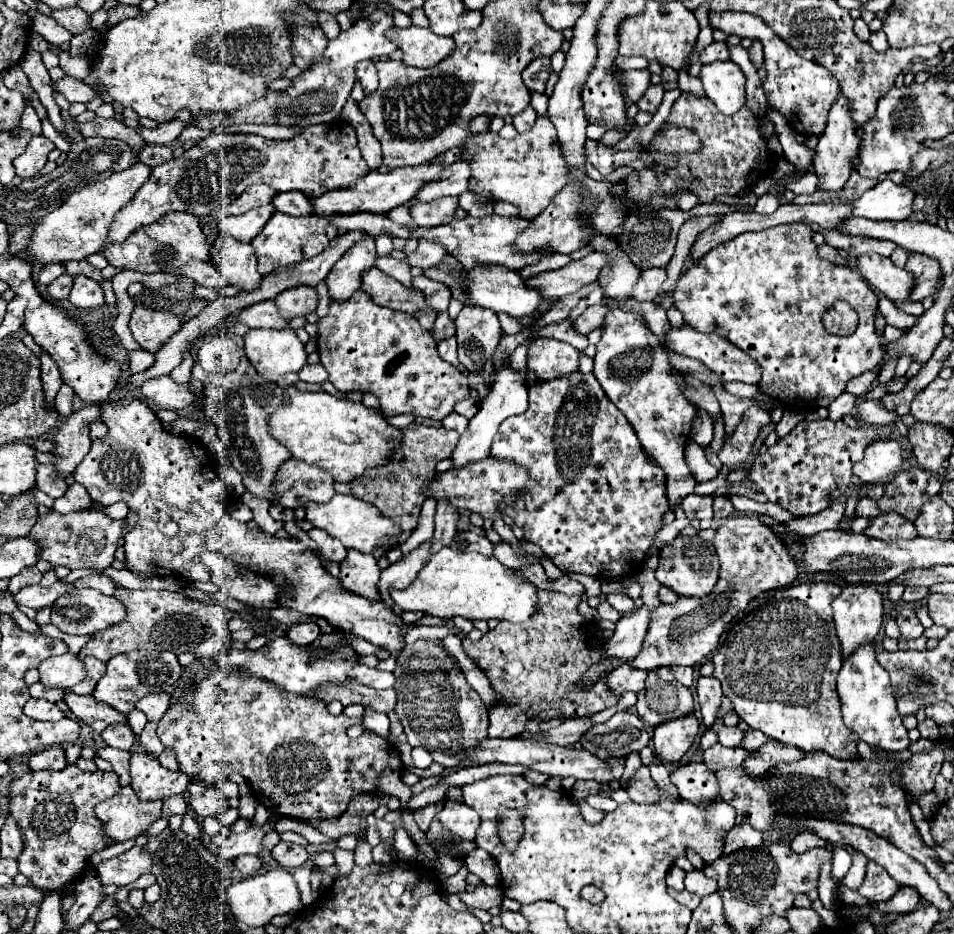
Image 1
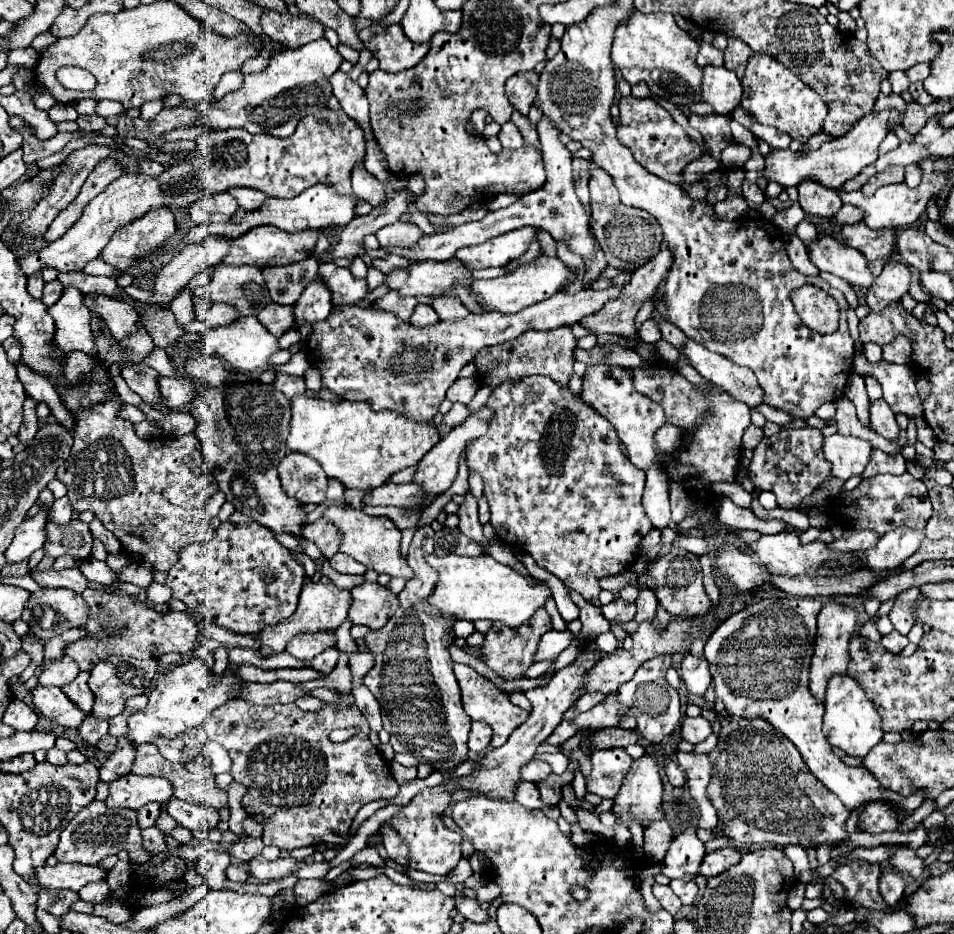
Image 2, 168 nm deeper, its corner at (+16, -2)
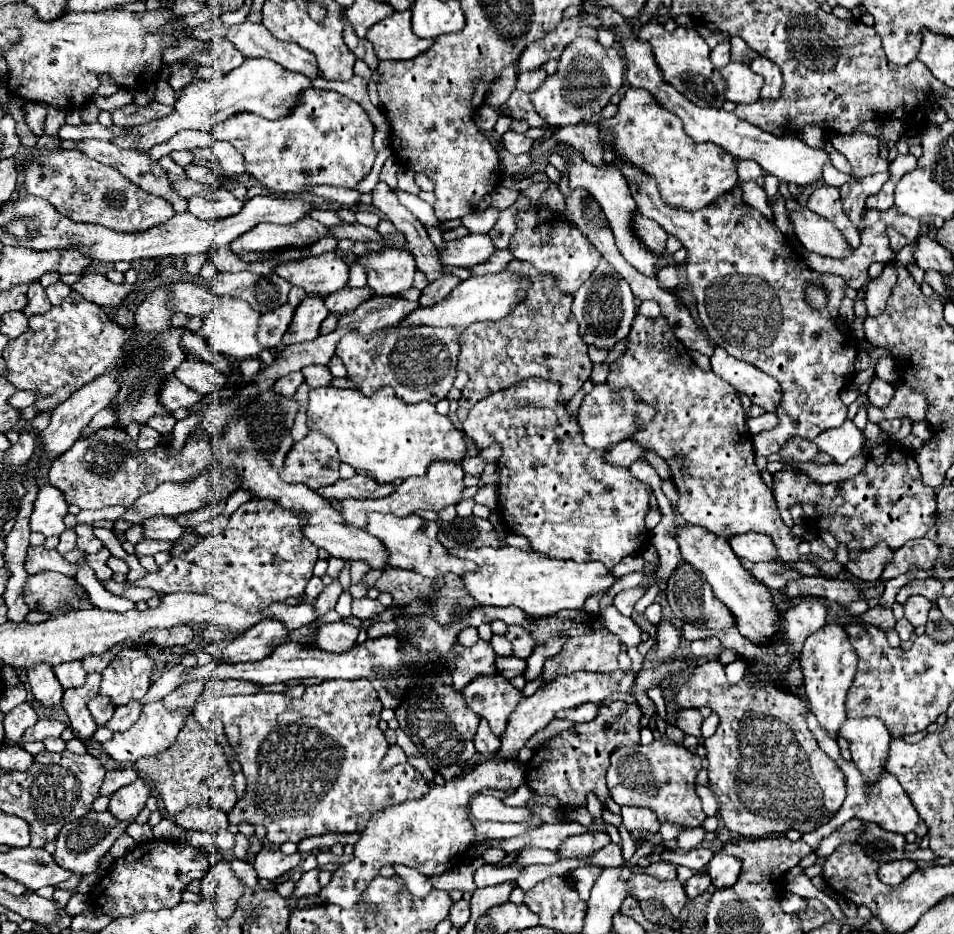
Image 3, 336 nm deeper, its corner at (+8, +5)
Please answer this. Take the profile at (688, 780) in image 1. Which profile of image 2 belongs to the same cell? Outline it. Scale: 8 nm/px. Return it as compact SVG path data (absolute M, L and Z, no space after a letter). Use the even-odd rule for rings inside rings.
M688 824L680 830L680 834L672 838L666 858L662 860L662 874L666 874L668 878L694 880L704 854L706 850L696 836L696 826Z

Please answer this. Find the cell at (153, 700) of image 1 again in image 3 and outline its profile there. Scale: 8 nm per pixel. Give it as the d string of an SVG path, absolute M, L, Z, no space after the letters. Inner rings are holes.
M132 701L132 703L124 705L124 707L116 707L116 711L114 711L112 719L106 723L106 727L110 731L114 731L114 733L122 733L122 731L130 729L138 721L140 711L142 711L140 701Z

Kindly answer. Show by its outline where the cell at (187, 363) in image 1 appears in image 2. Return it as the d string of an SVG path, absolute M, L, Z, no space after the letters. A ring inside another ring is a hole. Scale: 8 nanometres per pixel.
M182 290L170 304L170 310L176 316L176 322L180 328L184 328L188 322L196 320L194 316L194 302L192 302L192 292L190 290Z

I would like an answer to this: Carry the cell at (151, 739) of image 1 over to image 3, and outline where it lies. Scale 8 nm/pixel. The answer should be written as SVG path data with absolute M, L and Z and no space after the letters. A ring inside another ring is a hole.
M124 769L124 771L108 771L106 777L104 777L104 783L100 787L100 795L106 795L110 797L112 793L116 793L120 787L124 785L130 785L138 779L136 771L134 769Z

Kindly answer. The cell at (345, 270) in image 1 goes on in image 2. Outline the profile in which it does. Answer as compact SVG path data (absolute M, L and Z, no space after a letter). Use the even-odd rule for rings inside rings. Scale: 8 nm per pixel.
M316 278L312 284L308 284L308 288L302 292L298 302L294 304L296 322L312 324L312 322L324 320L332 308L334 308L334 304L332 304L330 288L322 282L322 278Z

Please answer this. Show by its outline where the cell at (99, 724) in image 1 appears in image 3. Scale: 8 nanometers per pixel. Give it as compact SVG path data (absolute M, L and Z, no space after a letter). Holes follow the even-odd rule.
M38 663L28 669L28 683L32 689L32 695L48 705L48 707L58 707L62 699L62 687L56 683L56 675L48 663Z

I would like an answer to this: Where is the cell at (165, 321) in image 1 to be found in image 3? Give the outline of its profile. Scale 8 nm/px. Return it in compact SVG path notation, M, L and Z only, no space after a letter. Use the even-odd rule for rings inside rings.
M88 271L76 283L70 285L72 291L82 295L86 301L92 301L100 307L116 307L120 305L126 295L132 291L132 285L116 285L110 283L102 273Z

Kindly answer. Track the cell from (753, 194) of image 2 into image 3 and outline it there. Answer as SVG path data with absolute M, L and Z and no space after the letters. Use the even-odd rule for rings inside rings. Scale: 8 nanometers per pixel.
M738 161L738 177L742 181L762 181L762 169L756 165L756 161Z

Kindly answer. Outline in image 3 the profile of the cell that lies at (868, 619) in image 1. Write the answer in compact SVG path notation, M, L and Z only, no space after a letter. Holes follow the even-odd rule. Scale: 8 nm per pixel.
M826 625L820 631L812 633L800 651L800 667L802 675L806 679L804 691L810 701L810 709L816 715L820 727L832 737L838 739L838 731L842 723L846 721L846 693L852 685L854 673L856 673L856 651L852 651L852 645L848 643L848 637L844 635L844 629L838 625Z

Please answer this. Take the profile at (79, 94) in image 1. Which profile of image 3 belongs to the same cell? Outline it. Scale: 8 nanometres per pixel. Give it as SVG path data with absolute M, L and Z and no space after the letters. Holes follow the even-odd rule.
M24 103L24 111L26 111L26 123L32 129L32 133L36 137L44 135L44 119L46 119L46 105L44 103Z

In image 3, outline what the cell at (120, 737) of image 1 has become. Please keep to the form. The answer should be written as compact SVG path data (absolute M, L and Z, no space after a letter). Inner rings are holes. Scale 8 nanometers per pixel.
M98 693L96 697L90 699L88 711L92 713L92 717L94 717L94 721L96 721L98 725L104 725L104 723L112 717L114 705L112 705L112 701L110 701L106 695L100 695L100 693Z

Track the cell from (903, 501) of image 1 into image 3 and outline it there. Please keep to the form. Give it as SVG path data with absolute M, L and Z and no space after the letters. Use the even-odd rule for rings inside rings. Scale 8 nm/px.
M882 443L868 451L868 459L864 469L846 481L820 485L814 483L804 473L794 473L792 467L782 467L772 475L772 491L778 509L790 509L792 505L800 505L804 509L804 525L812 531L828 531L836 537L838 543L844 543L848 551L868 551L878 543L886 543L892 551L900 549L910 539L920 539L926 531L936 523L936 493L922 483L918 463L912 455L896 451L894 447Z

